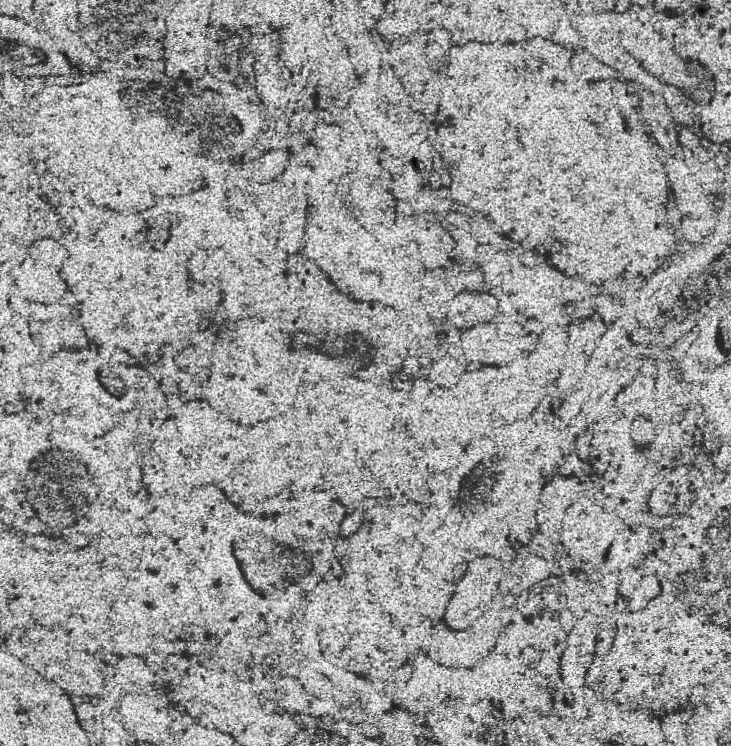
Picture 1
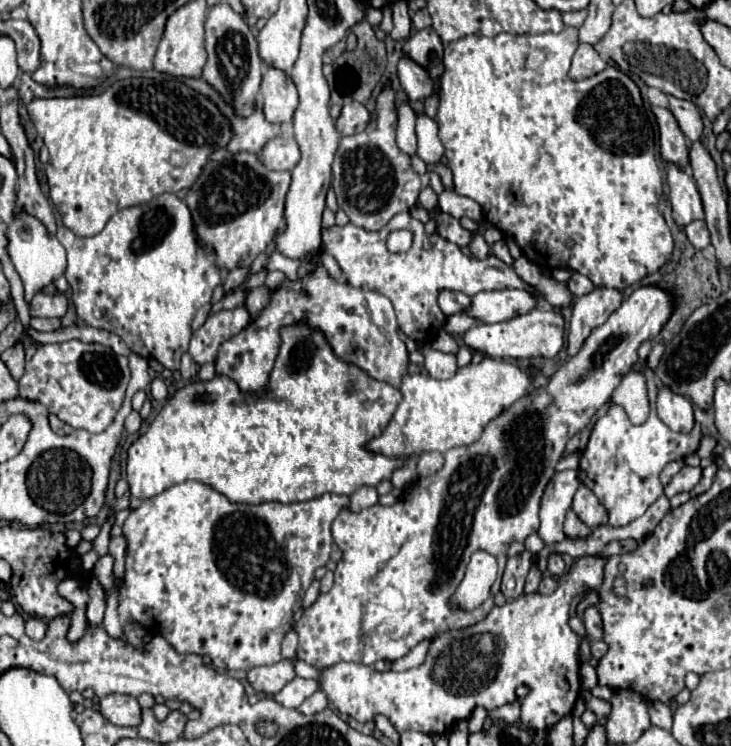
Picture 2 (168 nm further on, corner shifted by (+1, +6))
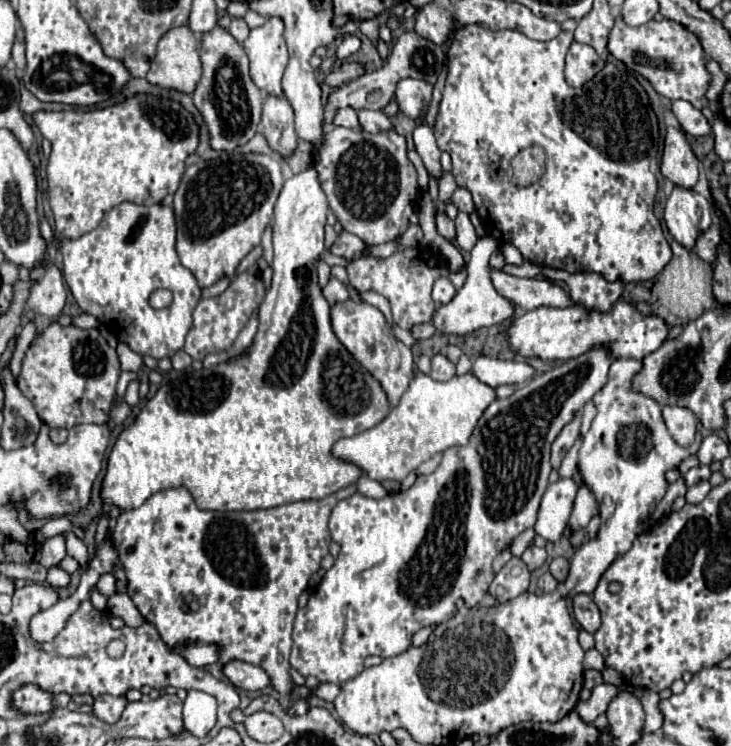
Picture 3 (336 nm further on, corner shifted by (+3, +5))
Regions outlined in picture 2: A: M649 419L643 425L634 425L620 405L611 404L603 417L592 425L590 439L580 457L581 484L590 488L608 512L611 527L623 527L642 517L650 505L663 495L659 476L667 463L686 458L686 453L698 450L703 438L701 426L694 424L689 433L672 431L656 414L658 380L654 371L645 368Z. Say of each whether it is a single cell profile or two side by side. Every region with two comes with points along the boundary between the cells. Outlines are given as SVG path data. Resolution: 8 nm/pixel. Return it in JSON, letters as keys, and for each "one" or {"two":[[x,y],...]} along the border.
{"A":"one"}

